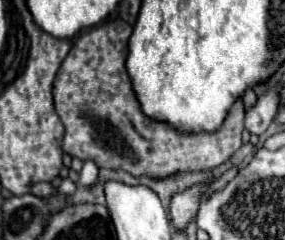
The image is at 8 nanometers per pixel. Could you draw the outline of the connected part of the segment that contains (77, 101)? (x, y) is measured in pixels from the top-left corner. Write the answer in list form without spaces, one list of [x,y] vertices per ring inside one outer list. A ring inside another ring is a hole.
[[[121,18],[103,22],[101,26],[81,34],[67,58],[63,60],[59,74],[53,84],[53,98],[55,98],[55,110],[65,126],[63,134],[63,144],[61,150],[63,154],[69,154],[71,158],[79,158],[81,162],[93,160],[99,168],[113,168],[113,170],[125,170],[131,176],[147,176],[153,180],[169,178],[179,172],[207,172],[211,168],[221,166],[227,162],[239,148],[241,148],[241,134],[245,130],[245,112],[243,112],[243,102],[241,98],[235,102],[231,108],[225,124],[213,132],[213,134],[179,134],[177,130],[171,130],[167,124],[153,122],[149,120],[135,98],[135,92],[131,88],[127,70],[125,70],[125,58],[127,58],[127,40],[131,36],[133,28]]]

